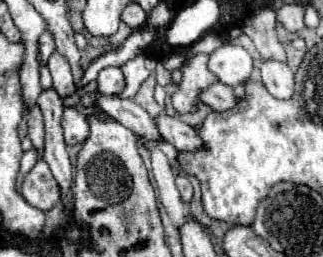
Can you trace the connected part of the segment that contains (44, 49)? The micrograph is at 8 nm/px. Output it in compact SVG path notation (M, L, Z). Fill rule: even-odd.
M43 33L43 35L39 37L39 55L41 55L41 65L47 63L47 59L49 59L49 55L51 55L53 51L55 51L55 43L53 43L51 35Z

